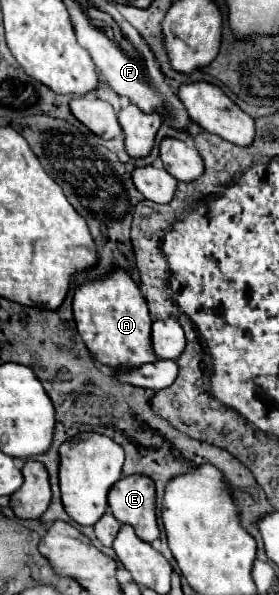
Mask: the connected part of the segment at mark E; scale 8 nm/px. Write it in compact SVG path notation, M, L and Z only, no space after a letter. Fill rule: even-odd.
M141 474L121 478L109 490L109 508L121 524L133 526L141 540L153 542L159 538L155 484L151 478Z

